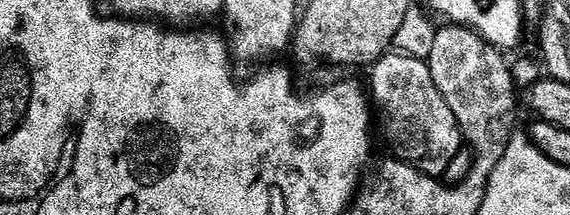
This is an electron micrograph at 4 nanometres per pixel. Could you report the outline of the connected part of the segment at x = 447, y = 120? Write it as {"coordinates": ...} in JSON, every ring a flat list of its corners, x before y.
{"coordinates":[[387,53,370,68,371,87,369,83,369,99,373,104,373,123,377,135,383,138,394,158,405,165,417,169,432,177,446,176,449,164,459,151,464,150,463,130,459,127,459,119,453,117,453,109,445,105,445,97,441,97,441,89,433,81,431,66,426,59,414,59,412,55]]}

